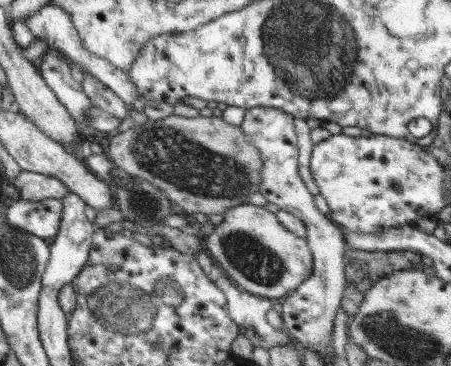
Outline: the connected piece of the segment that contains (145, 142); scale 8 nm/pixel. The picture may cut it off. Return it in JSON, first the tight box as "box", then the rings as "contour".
{"box":[106,114,262,215],"contour":[[[172,114],[158,121],[148,119],[144,124],[135,123],[110,140],[106,155],[118,169],[150,182],[166,193],[175,206],[192,215],[224,215],[228,209],[248,203],[249,194],[258,191],[262,168],[260,152],[246,140],[242,128],[232,126],[214,115],[204,117],[199,114],[194,118],[186,118]]]}

